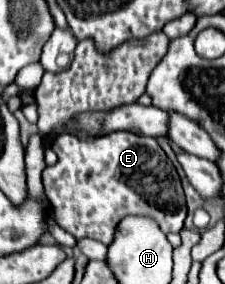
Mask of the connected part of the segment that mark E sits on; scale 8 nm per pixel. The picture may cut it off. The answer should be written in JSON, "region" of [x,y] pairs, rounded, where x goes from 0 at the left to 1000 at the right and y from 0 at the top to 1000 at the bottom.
{"region":[[[493,468],[493,482],[422,496],[351,496],[342,482],[236,482],[227,525],[253,539],[262,567],[191,595],[200,687],[227,708],[244,785],[316,820],[342,849],[369,835],[431,842],[493,863],[511,842],[511,806],[556,757],[671,757],[707,785],[724,820],[796,820],[831,764],[822,680],[769,574],[742,560],[733,532],[680,482],[618,482],[600,468]]]}

